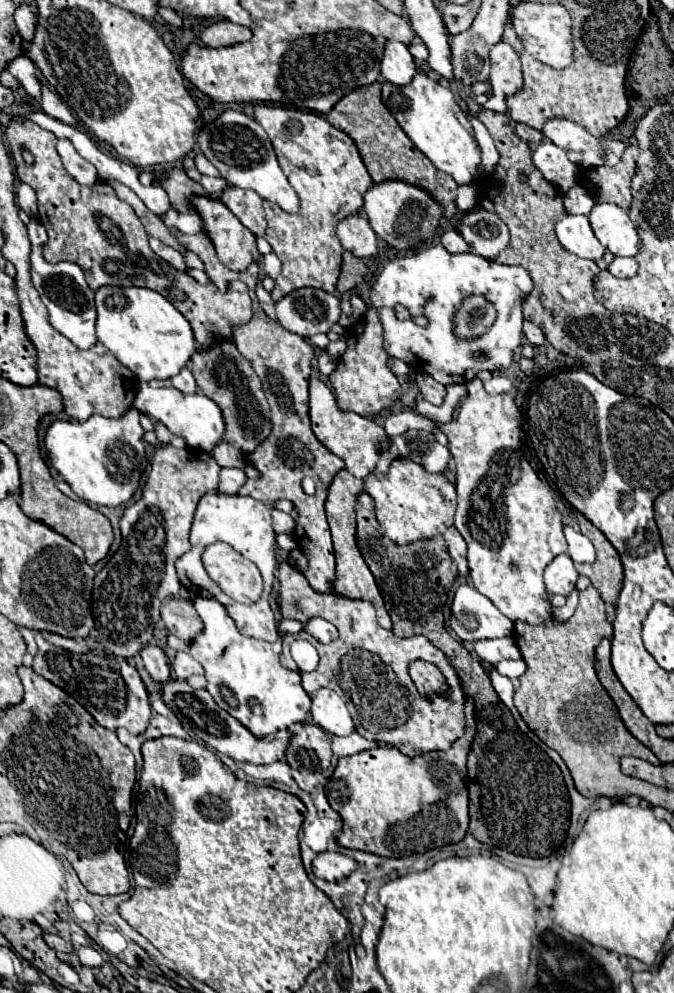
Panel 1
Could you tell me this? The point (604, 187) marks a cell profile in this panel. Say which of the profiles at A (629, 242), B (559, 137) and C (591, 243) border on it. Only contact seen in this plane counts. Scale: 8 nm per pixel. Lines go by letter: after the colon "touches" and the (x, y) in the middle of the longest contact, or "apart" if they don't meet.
A: touches (612, 203)
B: touches (606, 165)
C: apart

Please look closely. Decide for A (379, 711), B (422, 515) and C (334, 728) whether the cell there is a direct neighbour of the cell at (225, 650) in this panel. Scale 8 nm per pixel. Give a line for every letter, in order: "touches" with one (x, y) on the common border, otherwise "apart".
A: touches (280, 659)
B: apart
C: touches (310, 707)

